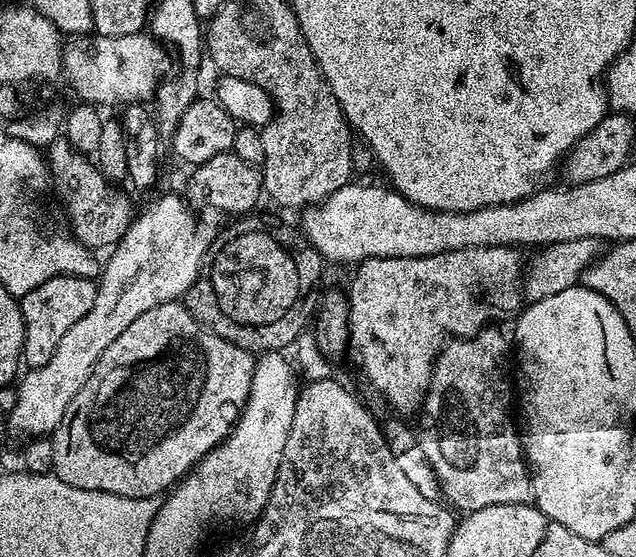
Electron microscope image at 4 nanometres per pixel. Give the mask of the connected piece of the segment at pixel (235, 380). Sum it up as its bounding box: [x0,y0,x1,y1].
[50,300,257,500]

